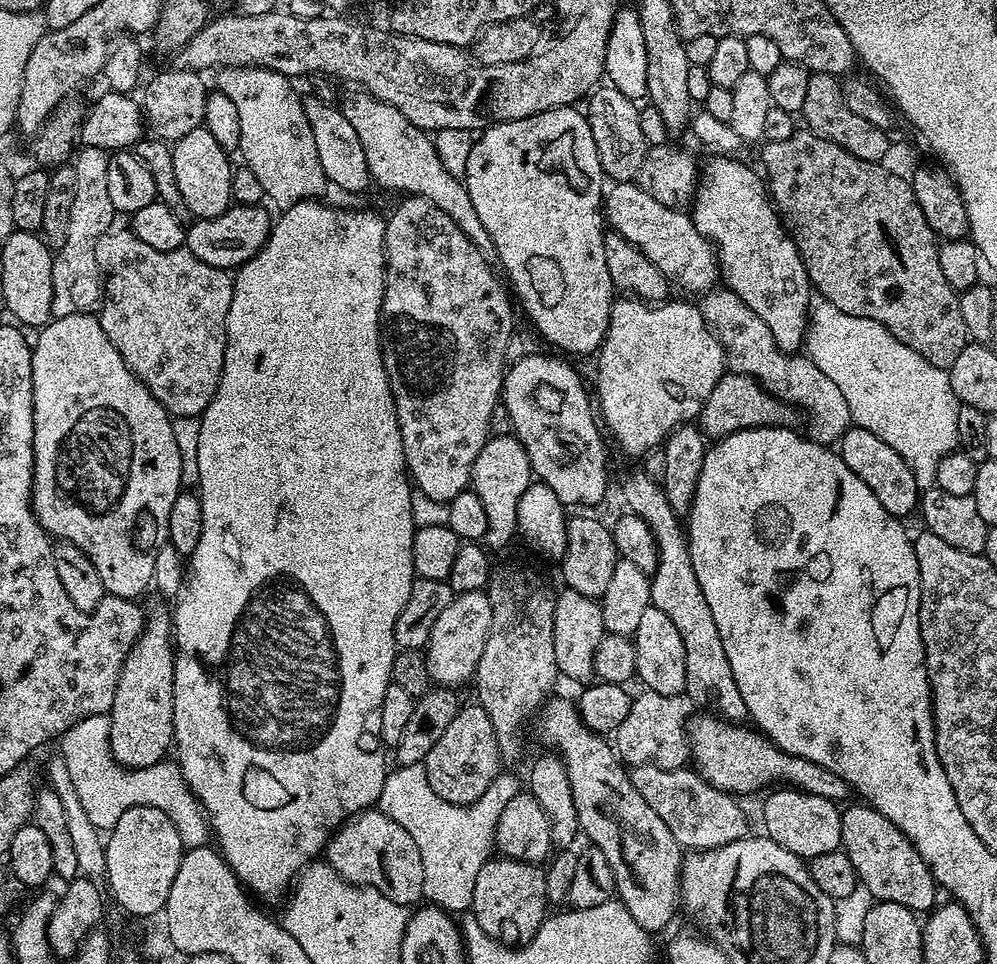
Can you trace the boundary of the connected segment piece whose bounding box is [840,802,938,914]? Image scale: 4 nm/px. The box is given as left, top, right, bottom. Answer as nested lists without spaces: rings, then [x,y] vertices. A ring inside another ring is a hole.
[[[856,802],[853,808],[843,809],[840,821],[844,827],[840,839],[842,850],[850,862],[854,862],[857,881],[870,890],[873,898],[898,902],[898,906],[906,906],[917,914],[927,913],[937,903],[936,879],[910,838],[906,838],[906,834],[902,834],[902,830],[898,830],[890,818],[878,814],[878,810],[863,802]]]

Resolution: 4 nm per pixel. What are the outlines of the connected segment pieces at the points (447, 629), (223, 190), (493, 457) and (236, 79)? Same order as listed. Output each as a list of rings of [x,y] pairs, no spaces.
[[[487,591],[453,595],[450,606],[446,606],[438,622],[434,622],[434,630],[426,645],[429,681],[442,688],[454,689],[459,689],[467,680],[469,683],[475,677],[478,658],[482,658],[482,650],[486,650],[489,634],[490,598]]]
[[[198,127],[190,130],[180,140],[171,145],[174,158],[174,179],[178,181],[178,191],[182,194],[182,202],[186,202],[189,213],[195,219],[218,218],[227,211],[233,203],[232,198],[232,169],[229,153],[210,134],[206,127]]]
[[[509,434],[493,435],[486,441],[478,458],[474,458],[470,488],[478,494],[482,506],[486,509],[486,534],[483,543],[489,549],[504,548],[512,539],[517,539],[518,502],[533,483],[534,473],[530,458],[520,440]]]
[[[225,68],[217,71],[215,76],[215,87],[218,91],[233,100],[234,106],[238,106],[238,126],[242,126],[238,152],[239,155],[244,155],[243,163],[250,170],[254,170],[258,182],[262,182],[265,197],[269,201],[282,200],[277,207],[279,211],[289,209],[292,203],[297,204],[303,200],[303,196],[315,194],[320,198],[325,197],[323,195],[328,188],[324,171],[318,162],[314,134],[310,134],[310,122],[306,122],[301,93],[292,89],[293,81],[282,74],[271,72],[268,68]]]

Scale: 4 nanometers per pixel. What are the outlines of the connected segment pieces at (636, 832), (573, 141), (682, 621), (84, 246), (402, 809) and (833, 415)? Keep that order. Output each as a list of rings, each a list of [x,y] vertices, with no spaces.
[[[552,698],[543,705],[539,713],[540,725],[536,732],[545,744],[545,749],[551,750],[560,757],[566,766],[566,774],[570,774],[570,790],[574,794],[574,810],[578,810],[580,831],[589,836],[591,847],[602,850],[606,858],[610,858],[610,870],[614,870],[616,883],[615,895],[620,903],[634,914],[634,922],[642,926],[649,934],[656,934],[659,928],[664,928],[672,920],[680,899],[680,866],[682,863],[682,849],[680,843],[670,834],[666,822],[646,806],[646,798],[634,790],[629,769],[625,767],[616,755],[613,745],[605,737],[590,731],[582,722],[580,712],[570,699],[556,700]]]
[[[572,106],[555,108],[521,120],[501,120],[493,124],[491,128],[483,129],[475,137],[470,150],[470,162],[466,162],[466,174],[463,177],[468,186],[470,202],[474,202],[474,210],[478,210],[478,218],[482,218],[482,226],[486,226],[486,234],[490,234],[491,251],[496,252],[497,258],[500,259],[499,267],[502,272],[502,267],[504,267],[503,275],[506,280],[506,275],[508,275],[507,283],[510,285],[515,299],[518,304],[518,299],[520,299],[525,314],[532,319],[533,326],[540,331],[541,336],[549,340],[554,347],[561,348],[561,350],[556,349],[561,353],[569,352],[569,354],[564,353],[569,357],[584,356],[587,352],[595,353],[599,349],[600,345],[604,343],[604,335],[608,332],[610,310],[614,303],[614,289],[610,270],[606,266],[606,246],[604,245],[606,221],[602,205],[606,195],[606,177],[600,165],[598,150],[594,146],[594,134],[588,125],[588,117],[583,111],[575,112],[576,110]]]
[[[636,470],[625,478],[624,500],[628,503],[627,511],[638,514],[638,518],[650,526],[650,534],[654,534],[654,542],[658,546],[658,566],[651,576],[651,607],[662,610],[662,614],[674,622],[678,634],[682,634],[682,646],[686,646],[686,686],[683,695],[700,707],[697,709],[707,710],[733,722],[747,721],[746,702],[742,702],[742,694],[738,694],[738,682],[734,682],[730,658],[726,658],[718,626],[714,626],[714,614],[710,614],[710,606],[706,606],[706,598],[702,595],[702,586],[698,586],[698,574],[694,574],[694,562],[690,562],[688,537],[681,519],[670,502],[666,502],[664,489],[643,470]]]
[[[81,147],[75,153],[74,206],[70,210],[70,230],[66,230],[66,242],[59,244],[52,257],[53,317],[91,313],[101,303],[102,273],[98,266],[96,247],[98,238],[107,234],[113,227],[112,219],[117,219],[118,216],[117,210],[110,202],[107,186],[109,159],[109,153],[97,148]]]
[[[423,764],[398,766],[385,775],[379,809],[398,822],[414,839],[422,859],[423,897],[429,903],[454,914],[463,913],[471,907],[475,879],[491,857],[502,812],[520,791],[521,779],[519,782],[514,775],[501,772],[477,802],[461,805],[446,802],[434,793]]]
[[[716,286],[703,293],[699,297],[698,307],[702,318],[708,323],[708,329],[723,346],[724,359],[731,371],[741,372],[750,378],[759,380],[761,386],[770,395],[785,400],[787,404],[799,410],[806,424],[808,420],[807,439],[825,446],[835,445],[839,441],[840,435],[852,424],[850,406],[846,406],[846,398],[842,398],[842,390],[838,390],[836,383],[830,382],[830,378],[826,378],[826,374],[818,370],[813,360],[804,354],[783,352],[778,342],[774,342],[774,334],[770,334],[770,326],[766,326],[766,322],[762,322],[762,318],[758,318],[758,314],[754,314],[754,310],[750,310],[750,306],[746,306],[746,302],[742,302],[742,298],[738,298],[738,294],[734,294],[727,286]]]

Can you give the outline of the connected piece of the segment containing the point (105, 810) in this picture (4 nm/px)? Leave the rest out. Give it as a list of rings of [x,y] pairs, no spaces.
[[[107,715],[82,718],[58,740],[59,755],[64,757],[66,770],[70,770],[70,779],[82,802],[82,810],[86,810],[90,822],[94,822],[94,826],[101,830],[111,830],[118,818],[126,814],[126,810],[134,806],[150,806],[162,810],[162,814],[174,822],[174,830],[178,830],[178,838],[185,849],[205,847],[210,840],[208,818],[199,798],[184,780],[179,763],[165,758],[145,768],[122,767],[112,757],[108,721]]]

